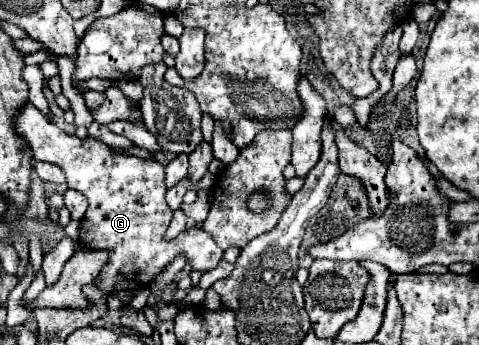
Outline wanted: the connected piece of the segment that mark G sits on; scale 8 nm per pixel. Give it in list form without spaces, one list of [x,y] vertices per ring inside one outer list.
[[[24,104],[24,108],[20,108],[20,116],[16,116],[16,132],[20,132],[20,136],[24,136],[24,140],[28,140],[28,148],[32,148],[32,158],[34,160],[50,162],[50,164],[56,164],[58,168],[62,168],[62,172],[66,174],[68,188],[74,188],[74,190],[82,192],[88,198],[90,206],[86,210],[86,216],[82,218],[80,244],[84,248],[92,248],[92,250],[104,250],[104,248],[112,250],[112,256],[110,256],[108,264],[104,266],[102,274],[94,282],[100,290],[112,294],[116,290],[148,288],[150,282],[180,252],[184,252],[188,256],[188,262],[192,264],[194,270],[208,272],[220,262],[222,252],[214,244],[212,236],[208,236],[198,226],[182,232],[176,240],[170,240],[170,242],[164,240],[164,232],[166,232],[166,228],[168,228],[168,224],[172,220],[172,210],[168,208],[168,204],[164,200],[164,194],[166,194],[164,166],[156,158],[144,160],[144,158],[136,158],[136,156],[128,156],[128,154],[118,154],[118,152],[112,152],[100,140],[94,140],[94,138],[80,140],[78,136],[70,136],[70,134],[62,132],[58,126],[54,126],[50,120],[46,120],[46,116],[34,104]]]

